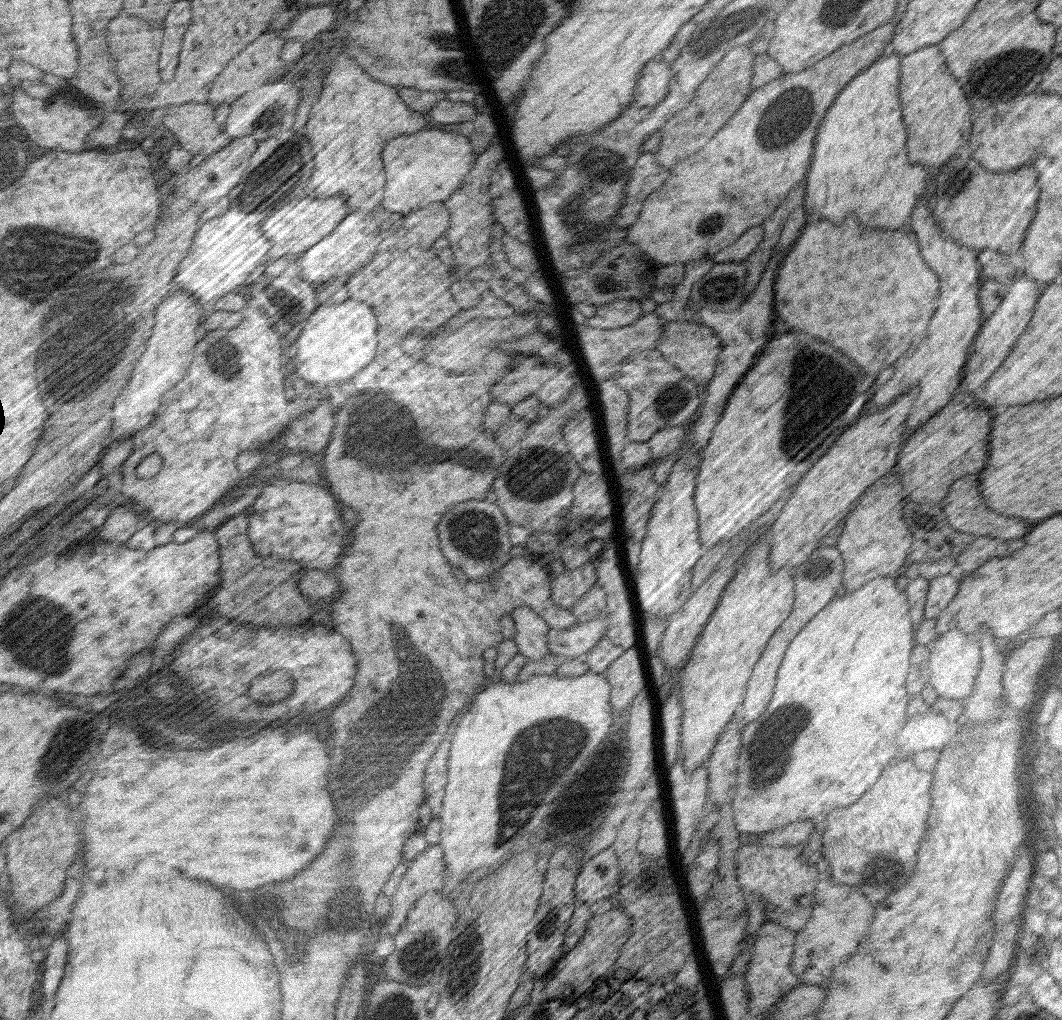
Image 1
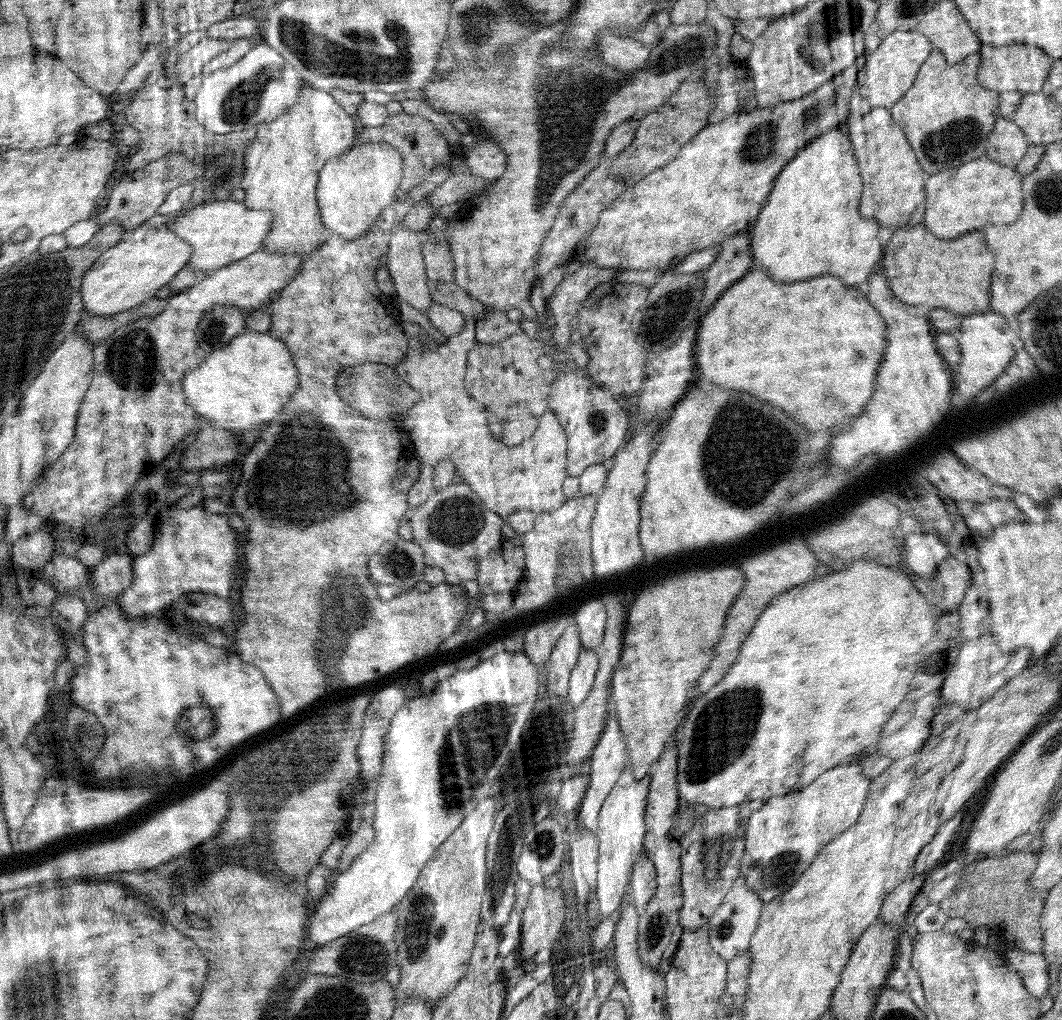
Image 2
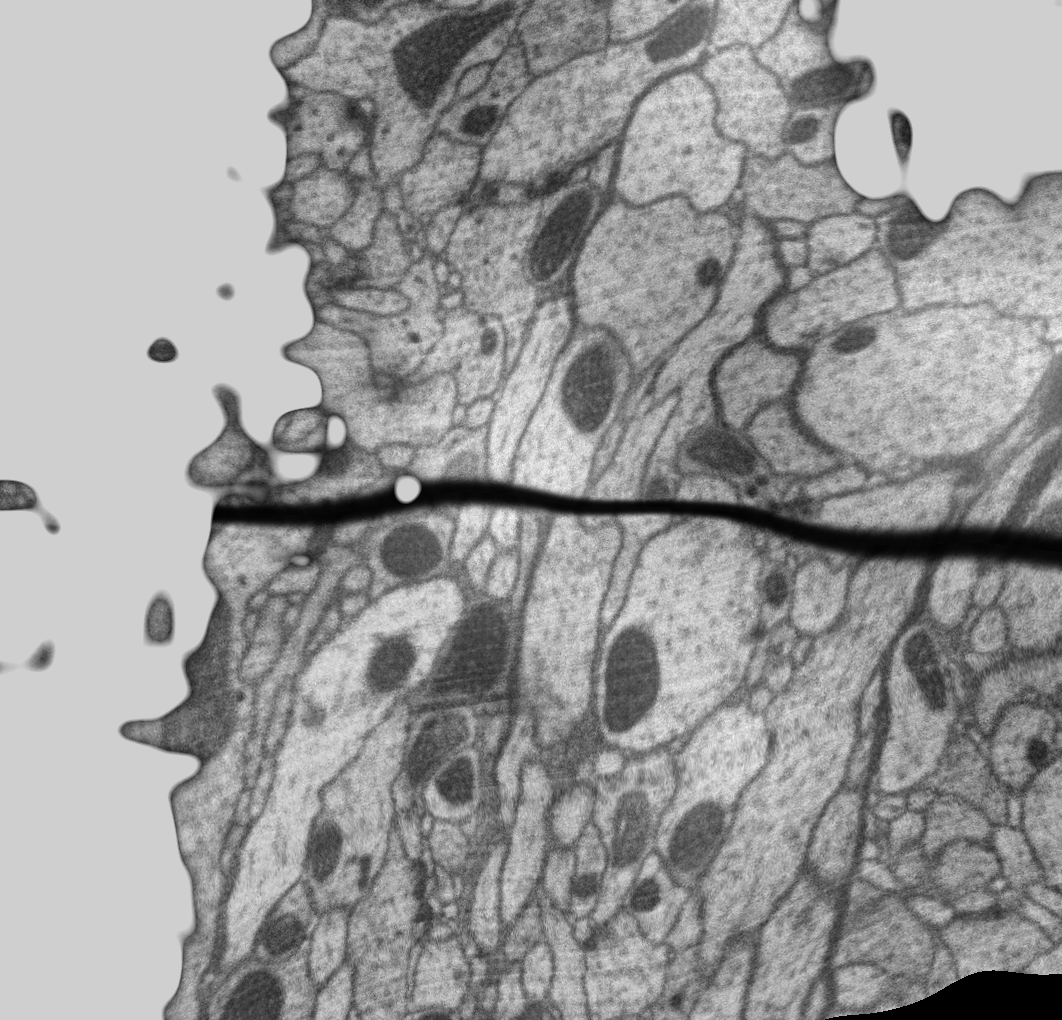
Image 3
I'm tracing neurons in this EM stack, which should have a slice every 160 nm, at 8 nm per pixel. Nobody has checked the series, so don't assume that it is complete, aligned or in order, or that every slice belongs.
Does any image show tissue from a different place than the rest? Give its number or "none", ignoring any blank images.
none

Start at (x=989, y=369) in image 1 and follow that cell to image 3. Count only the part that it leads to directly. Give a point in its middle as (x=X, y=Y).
(x=837, y=241)

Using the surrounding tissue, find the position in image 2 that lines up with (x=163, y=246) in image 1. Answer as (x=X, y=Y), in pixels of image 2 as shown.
(x=103, y=238)

